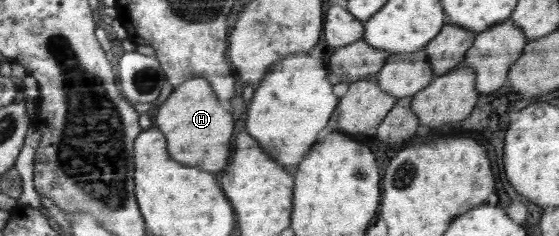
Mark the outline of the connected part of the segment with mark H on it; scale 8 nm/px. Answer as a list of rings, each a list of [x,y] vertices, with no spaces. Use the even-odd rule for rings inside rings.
[[[189,79],[184,85],[178,85],[158,109],[156,127],[170,137],[170,157],[174,157],[174,161],[206,171],[218,171],[228,165],[228,157],[232,155],[234,121],[232,115],[218,103],[206,79]]]

